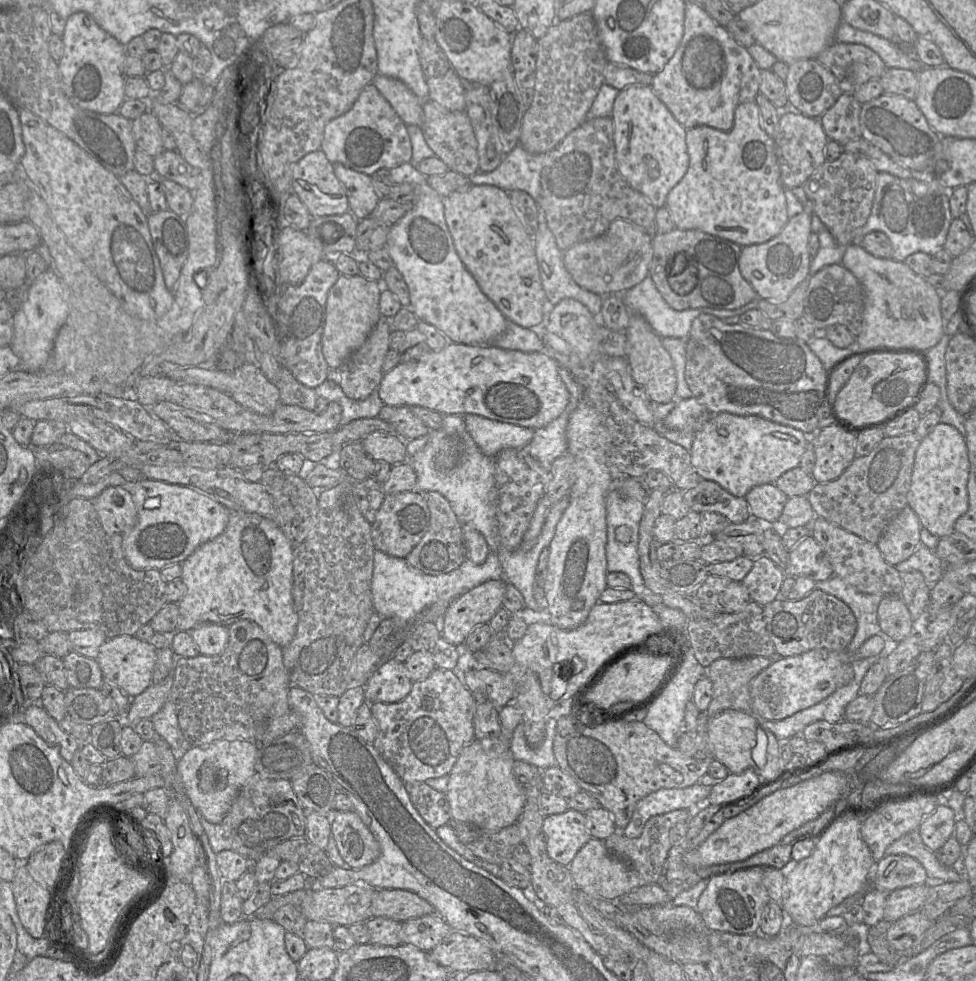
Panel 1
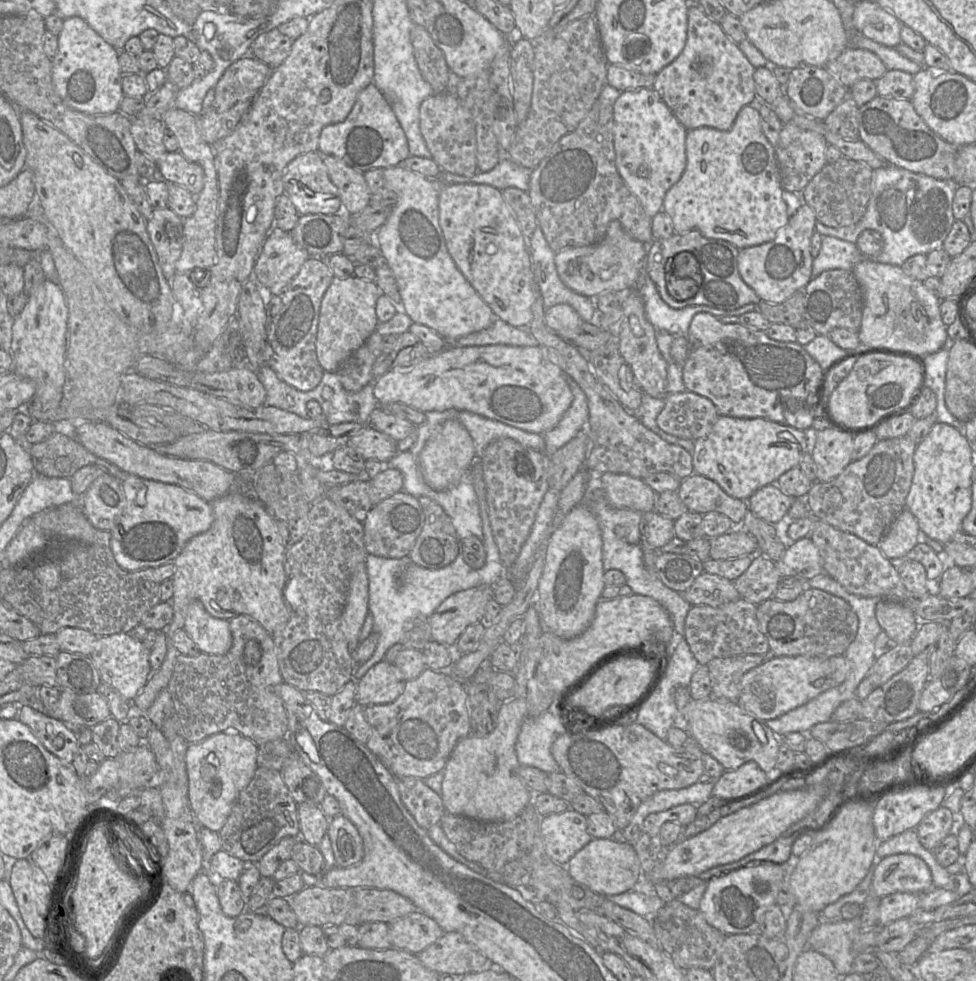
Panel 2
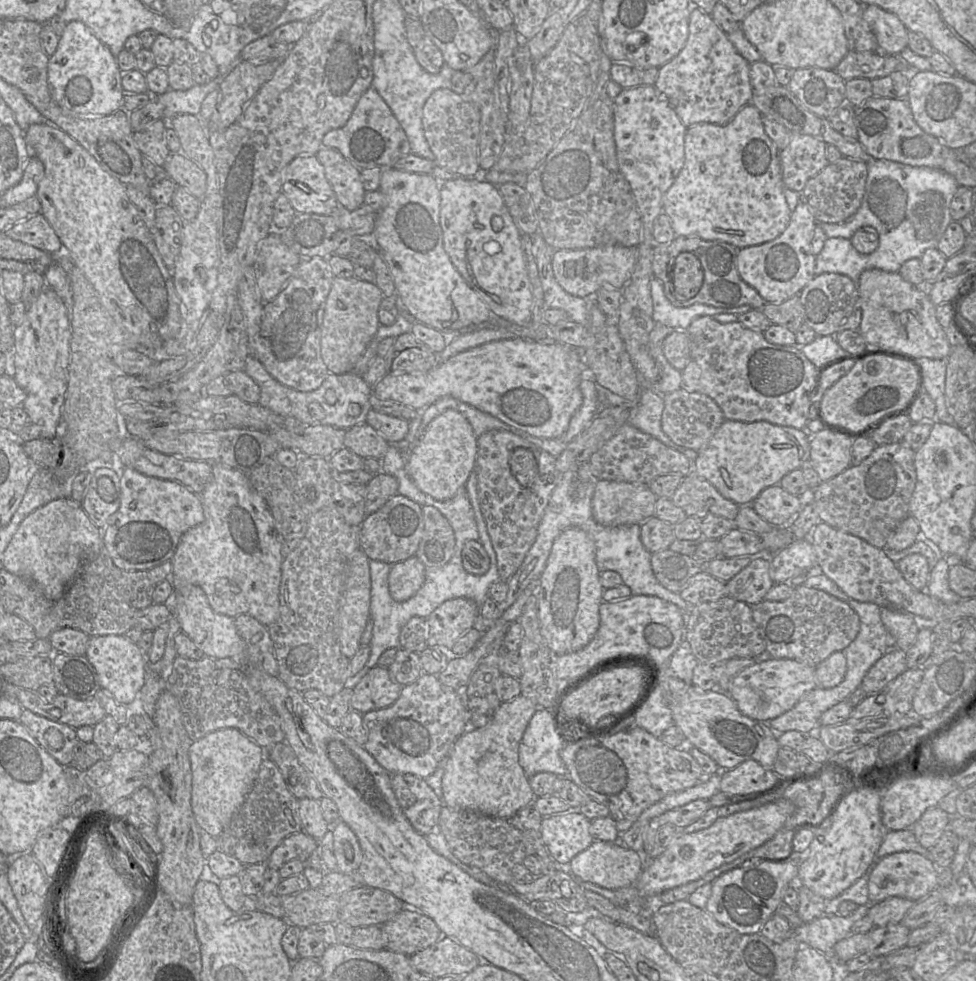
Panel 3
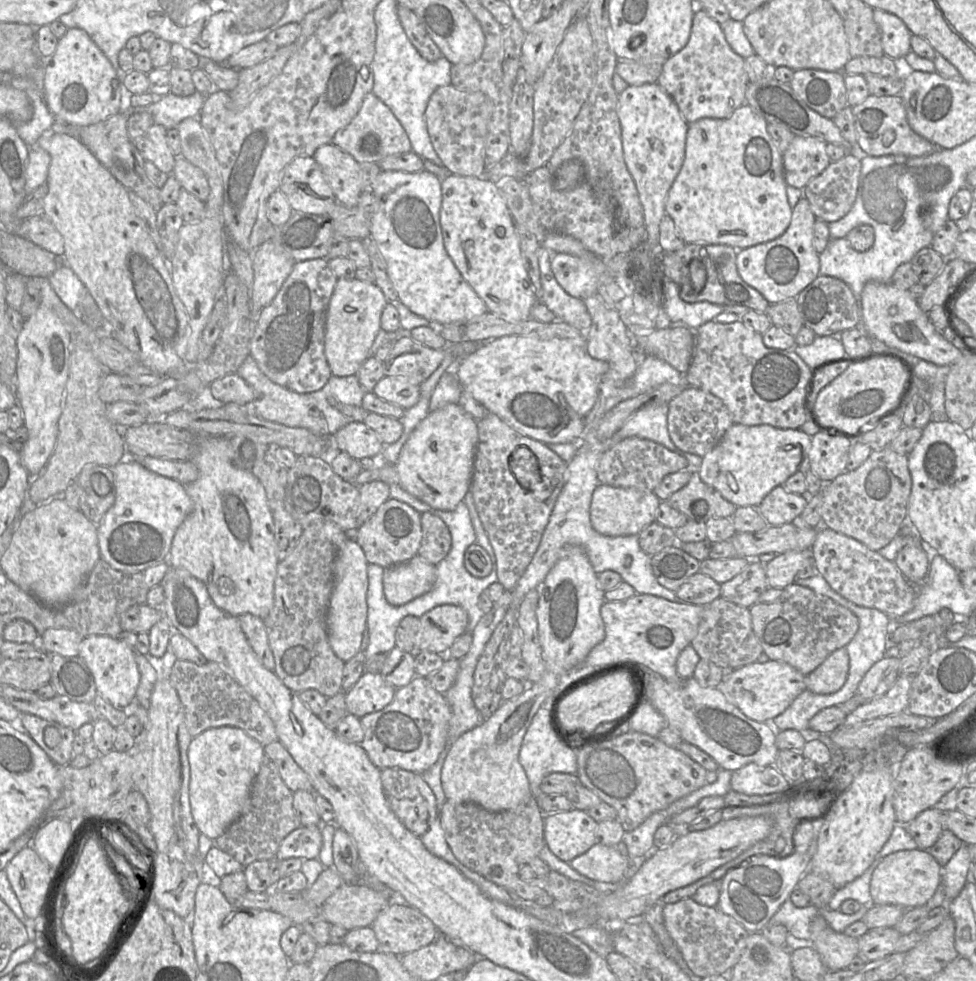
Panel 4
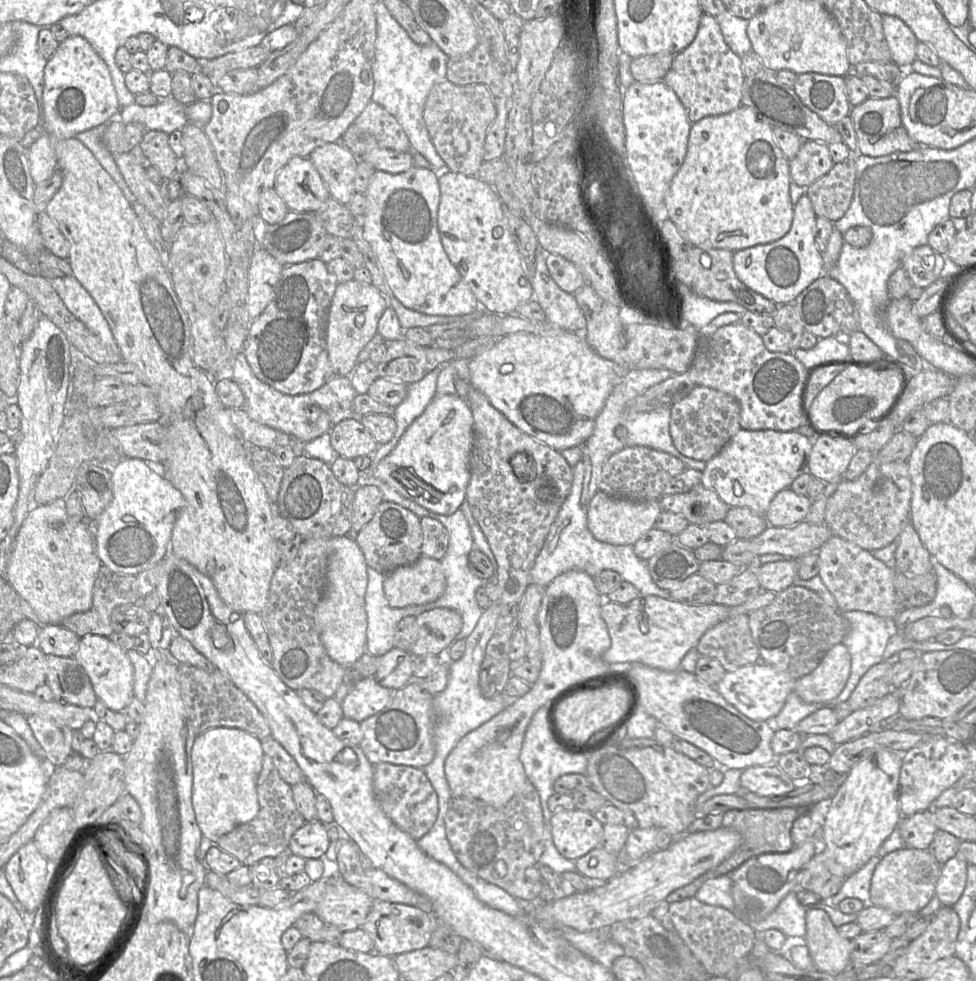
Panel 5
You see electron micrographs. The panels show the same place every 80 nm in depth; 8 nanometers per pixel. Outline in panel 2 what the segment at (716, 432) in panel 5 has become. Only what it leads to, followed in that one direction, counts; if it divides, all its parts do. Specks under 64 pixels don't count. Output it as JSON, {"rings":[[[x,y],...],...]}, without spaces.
{"rings":[[[690,391],[669,394],[657,417],[658,427],[667,434],[695,441],[706,436],[719,415],[708,398]]]}

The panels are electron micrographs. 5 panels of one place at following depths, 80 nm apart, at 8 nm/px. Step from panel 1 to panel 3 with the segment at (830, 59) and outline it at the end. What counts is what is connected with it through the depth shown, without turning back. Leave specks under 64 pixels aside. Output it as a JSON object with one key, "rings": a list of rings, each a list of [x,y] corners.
{"rings":[[[849,50],[834,69],[844,80],[853,78],[884,77],[900,68],[899,56],[890,56],[882,52],[858,52]]]}

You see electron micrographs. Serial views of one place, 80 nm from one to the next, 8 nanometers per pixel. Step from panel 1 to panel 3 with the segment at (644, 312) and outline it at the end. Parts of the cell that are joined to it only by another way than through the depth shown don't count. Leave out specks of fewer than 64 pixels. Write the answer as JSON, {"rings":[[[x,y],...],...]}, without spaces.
{"rings":[[[654,277],[650,281],[650,291],[653,301],[653,320],[656,324],[662,324],[674,330],[687,331],[691,322],[700,316],[713,317],[718,314],[743,315],[753,309],[749,305],[737,308],[716,308],[700,303],[689,307],[675,307],[666,298],[663,283]]]}

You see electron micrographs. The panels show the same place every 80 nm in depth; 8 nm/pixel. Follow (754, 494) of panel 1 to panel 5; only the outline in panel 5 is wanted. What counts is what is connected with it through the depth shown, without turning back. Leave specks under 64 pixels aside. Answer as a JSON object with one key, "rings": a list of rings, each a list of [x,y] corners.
{"rings":[[[790,488],[778,492],[772,499],[765,519],[770,526],[790,526],[805,521],[812,500],[806,495],[798,495]]]}

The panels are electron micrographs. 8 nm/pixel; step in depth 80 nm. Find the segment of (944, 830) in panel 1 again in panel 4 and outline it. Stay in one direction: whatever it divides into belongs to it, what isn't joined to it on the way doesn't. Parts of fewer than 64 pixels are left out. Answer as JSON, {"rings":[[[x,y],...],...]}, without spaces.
{"rings":[[[934,807],[928,808],[906,824],[905,828],[919,849],[926,850],[935,844],[943,831],[943,812]]]}

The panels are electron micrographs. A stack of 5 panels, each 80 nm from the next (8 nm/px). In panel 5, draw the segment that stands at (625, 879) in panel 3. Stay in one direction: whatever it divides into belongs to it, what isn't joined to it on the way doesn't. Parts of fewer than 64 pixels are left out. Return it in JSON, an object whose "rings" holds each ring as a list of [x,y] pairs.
{"rings":[[[599,846],[574,862],[579,874],[589,878],[610,880],[618,874],[616,860],[617,855]]]}

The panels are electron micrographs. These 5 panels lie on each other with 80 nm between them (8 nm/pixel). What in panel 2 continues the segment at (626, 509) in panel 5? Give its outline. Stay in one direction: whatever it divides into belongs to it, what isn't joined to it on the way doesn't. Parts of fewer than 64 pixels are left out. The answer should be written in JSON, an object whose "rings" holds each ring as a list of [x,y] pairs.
{"rings":[[[603,473],[599,475],[608,503],[618,509],[631,509],[640,513],[655,511],[656,494],[644,480],[624,474]]]}

